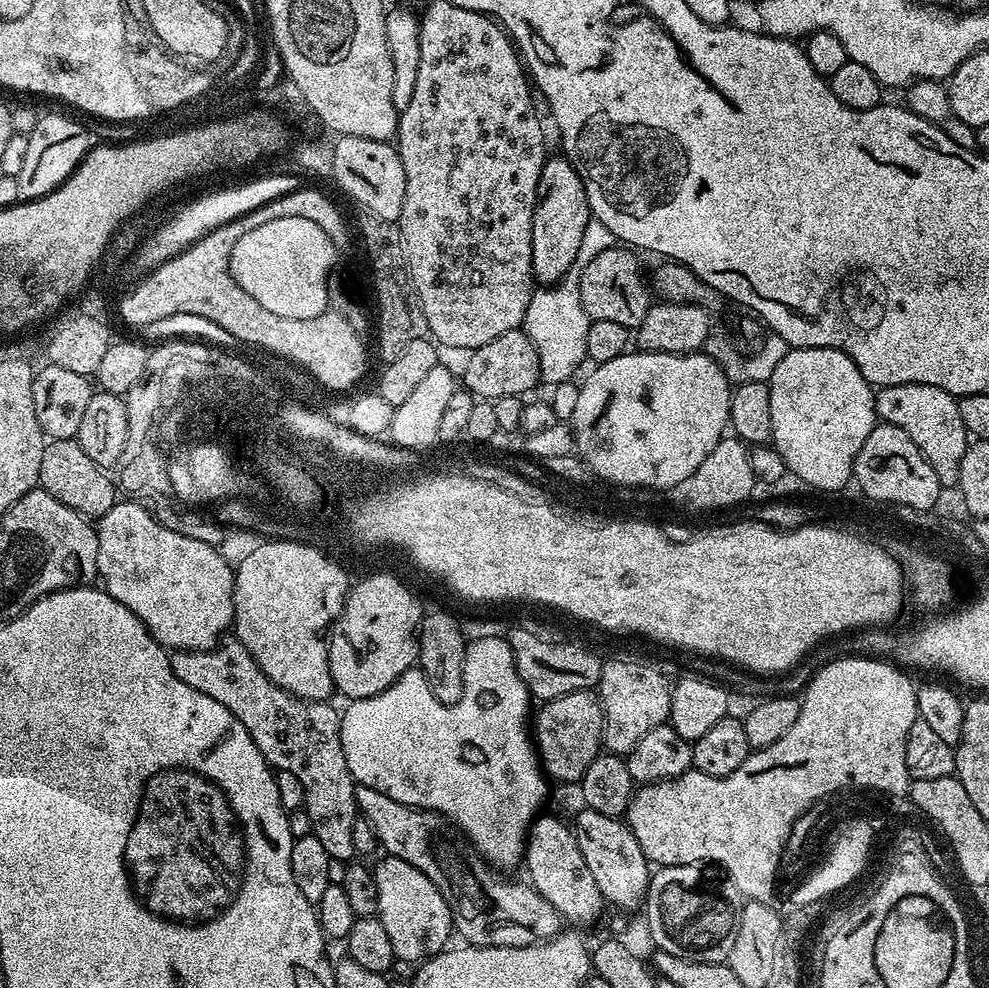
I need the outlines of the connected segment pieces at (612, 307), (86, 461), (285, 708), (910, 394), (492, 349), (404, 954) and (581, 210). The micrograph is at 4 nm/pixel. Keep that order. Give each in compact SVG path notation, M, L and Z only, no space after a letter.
M624 246L602 250L590 266L580 273L580 297L589 321L618 322L629 330L639 328L650 307L650 288L646 276L640 273L637 253Z
M49 439L42 450L42 470L39 487L45 488L58 502L70 506L76 512L89 518L99 518L118 502L118 488L113 477L96 465L94 458L82 450L75 439Z
M235 638L228 639L215 648L207 648L205 652L173 651L170 659L174 674L182 682L186 682L186 686L194 686L194 690L210 694L214 702L222 702L222 706L226 706L226 710L230 710L230 714L234 714L234 718L238 718L238 722L246 726L246 734L254 738L254 746L258 746L262 758L273 769L290 770L290 774L298 777L304 791L303 809L308 812L312 823L311 835L322 842L323 848L332 859L351 861L357 855L354 850L354 822L358 819L357 783L350 774L350 766L346 766L346 754L342 754L341 713L335 712L331 703L323 700L300 700L297 696L291 696L286 690L270 682L266 674L262 674L258 662L254 662L246 646L242 646Z
M895 384L876 392L876 414L883 423L898 426L910 434L910 442L922 450L926 462L934 466L941 485L959 485L962 458L966 454L970 437L962 422L960 401L938 386L925 384Z
M523 327L498 334L494 342L486 342L486 346L471 349L469 356L472 357L464 364L462 384L481 401L501 402L507 396L520 396L523 392L530 391L535 384L541 383L538 354L534 350L534 342L530 342Z
M384 854L381 857L372 868L374 882L378 885L376 915L394 946L397 961L405 960L415 965L429 956L437 956L449 943L448 935L454 932L450 906L446 898L442 898L442 890L438 890L438 886L434 886L418 866L410 866L410 862L402 862L402 858L397 856Z
M563 158L545 159L538 182L532 231L532 274L537 285L556 284L572 271L574 258L578 258L578 246L582 246L582 233L590 218L588 199L580 173Z

